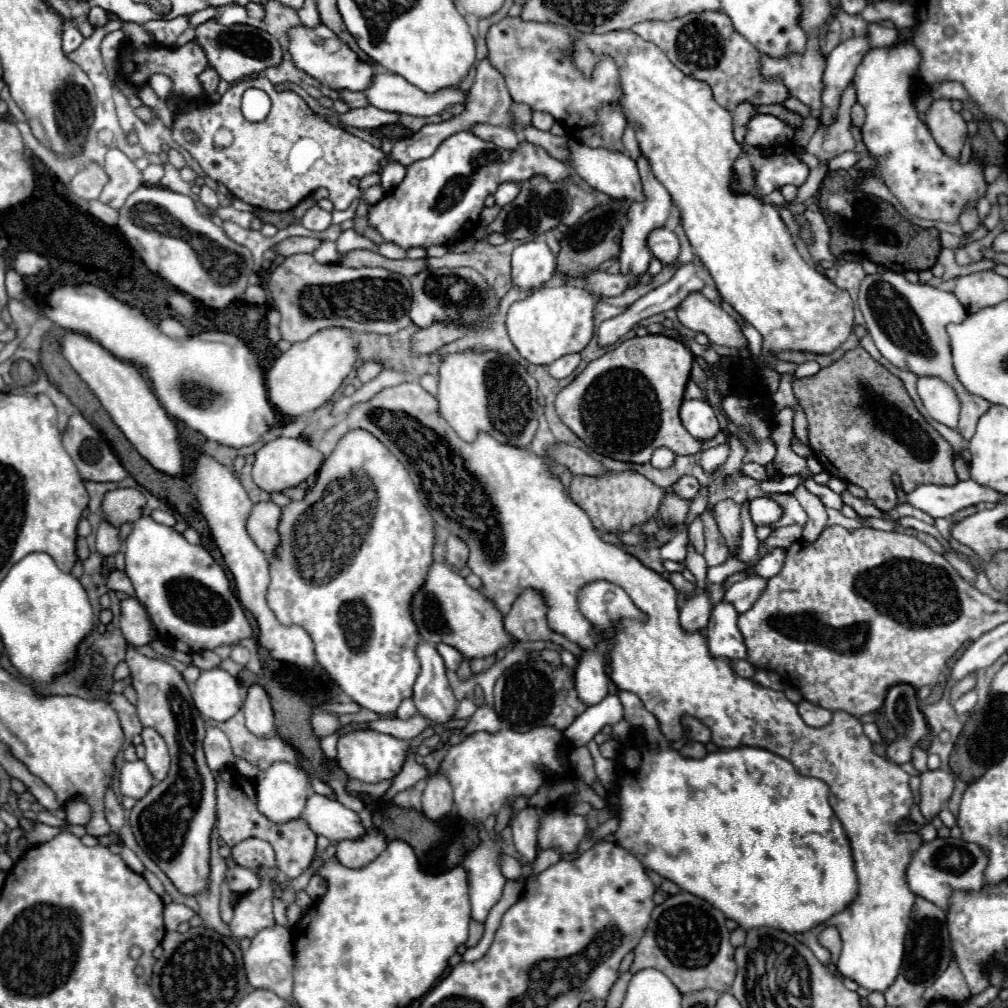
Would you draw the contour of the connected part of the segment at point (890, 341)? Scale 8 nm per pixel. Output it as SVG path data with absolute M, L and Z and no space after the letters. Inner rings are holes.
M884 271L884 273L866 275L866 279L860 285L858 305L864 315L870 337L874 339L878 351L892 365L912 371L916 375L940 375L940 379L956 387L956 393L960 395L960 403L962 403L958 431L964 439L972 439L976 431L976 423L980 415L988 411L990 403L976 395L968 395L968 391L964 391L964 387L956 383L956 375L952 375L952 359L950 359L946 325L960 323L966 319L968 313L960 305L960 301L952 293L944 293L936 287L930 287L924 283L914 285L902 273Z

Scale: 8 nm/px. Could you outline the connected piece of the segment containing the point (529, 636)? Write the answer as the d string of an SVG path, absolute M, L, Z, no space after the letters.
M524 591L524 593L516 599L516 603L512 605L510 613L504 617L504 629L506 629L506 633L508 633L514 641L552 641L552 643L558 643L558 645L562 645L564 649L568 649L568 651L576 657L576 663L578 663L580 657L582 657L582 649L580 649L576 643L568 641L564 635L554 633L554 631L548 627L548 623L546 623L546 605L544 605L544 599L540 597L540 593L536 593L536 591Z

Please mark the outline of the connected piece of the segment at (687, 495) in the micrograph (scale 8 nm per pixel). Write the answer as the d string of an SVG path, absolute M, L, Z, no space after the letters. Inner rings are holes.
M682 477L682 479L678 479L678 483L674 483L672 487L668 487L668 489L664 489L664 493L670 493L670 495L674 495L674 497L682 497L682 499L694 499L696 497L696 493L698 493L698 481L694 479L694 477Z

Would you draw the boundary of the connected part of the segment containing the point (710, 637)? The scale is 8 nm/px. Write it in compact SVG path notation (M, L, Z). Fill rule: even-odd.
M720 601L710 615L710 623L706 627L708 651L712 657L724 657L730 661L746 659L746 647L742 633L736 625L738 613L730 603Z

